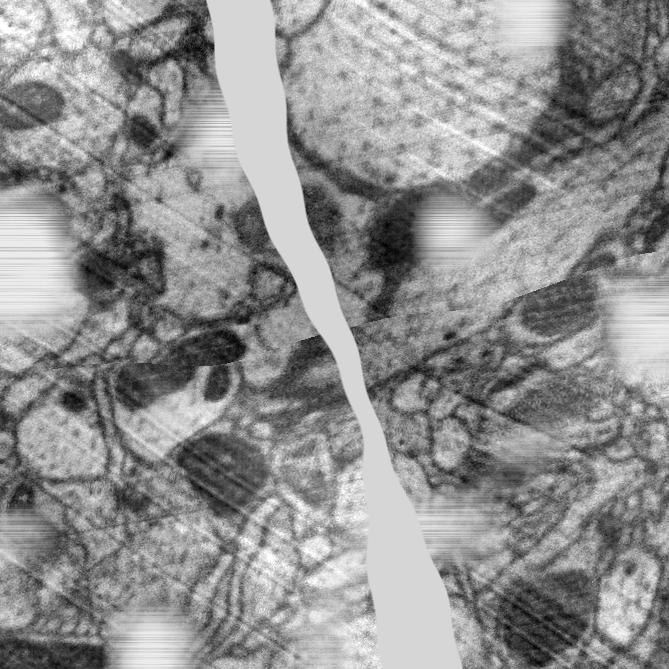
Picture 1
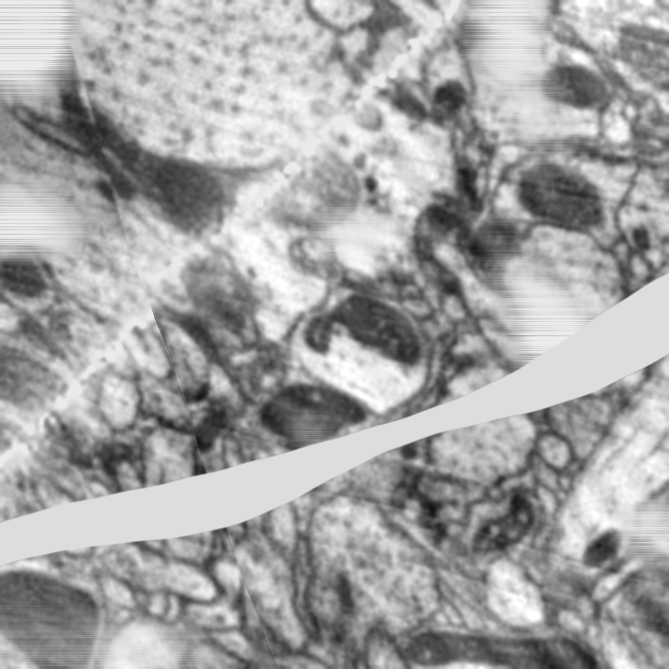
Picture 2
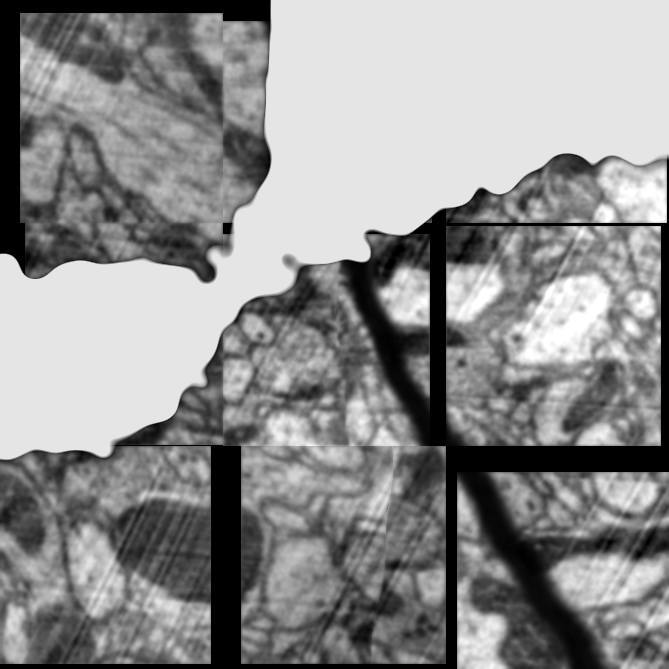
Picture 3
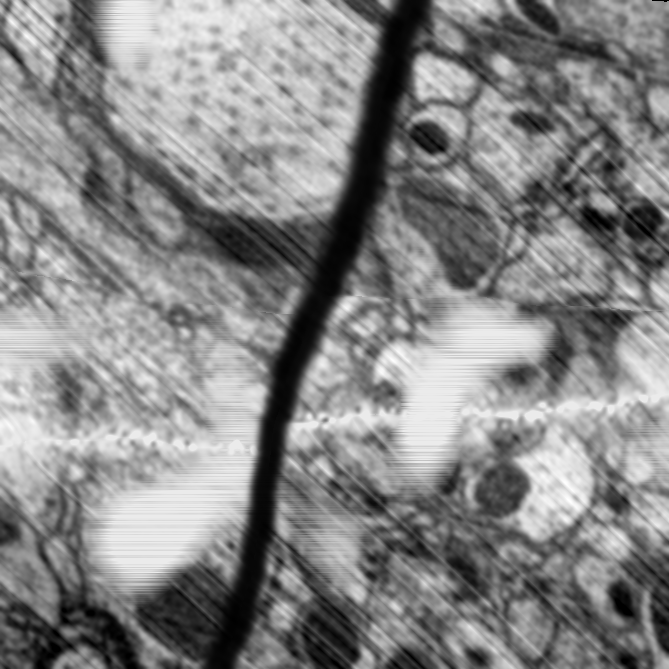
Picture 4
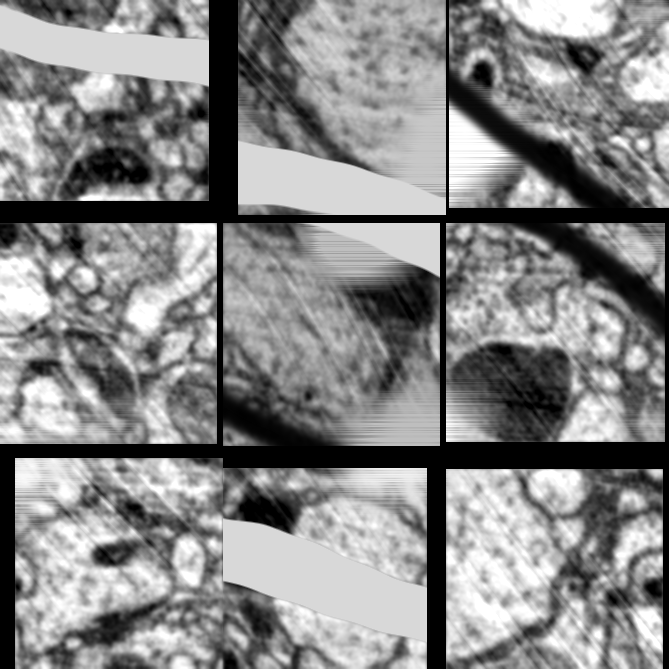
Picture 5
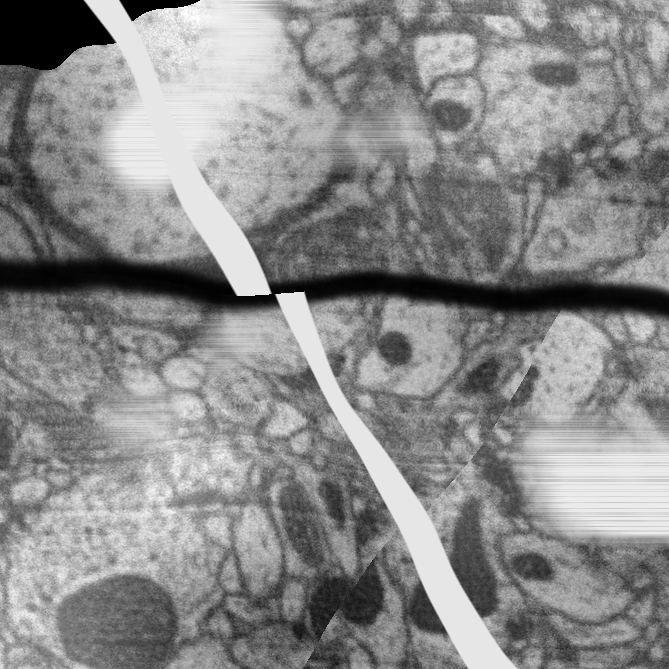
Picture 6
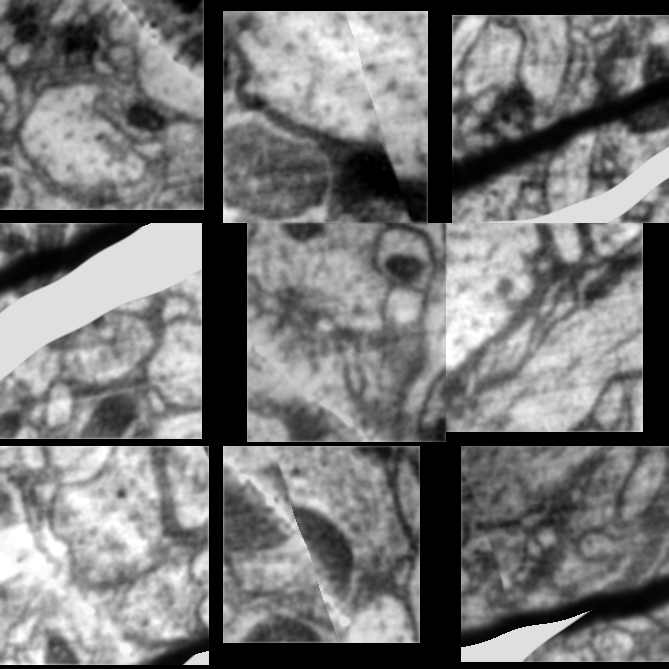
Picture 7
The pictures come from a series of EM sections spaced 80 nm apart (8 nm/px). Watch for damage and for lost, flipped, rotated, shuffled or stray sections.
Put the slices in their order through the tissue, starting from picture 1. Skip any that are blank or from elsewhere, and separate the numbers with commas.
1, 2, 3, 5, 7, 6, 4

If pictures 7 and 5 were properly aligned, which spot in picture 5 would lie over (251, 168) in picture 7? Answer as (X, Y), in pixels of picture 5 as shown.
(66, 4)

